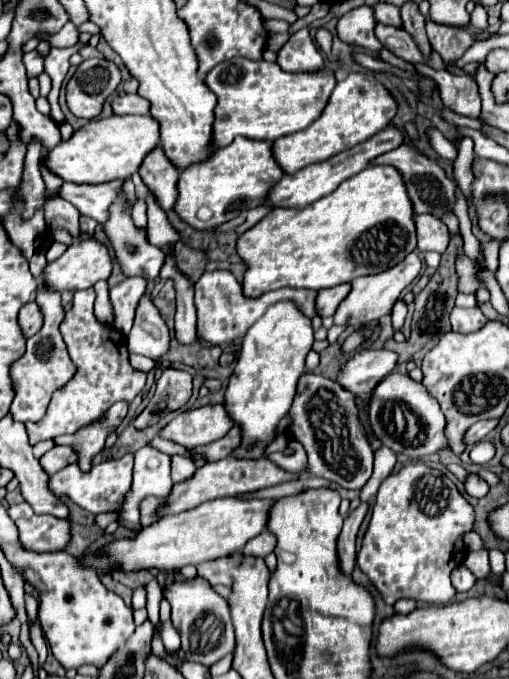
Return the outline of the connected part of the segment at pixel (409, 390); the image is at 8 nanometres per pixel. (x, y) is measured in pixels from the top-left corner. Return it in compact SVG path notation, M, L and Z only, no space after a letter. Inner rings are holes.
M391 372L379 382L371 398L369 418L371 418L371 430L375 432L375 436L397 454L423 458L423 456L437 454L441 450L451 448L445 436L447 420L441 412L439 402L427 392L427 388L421 382L411 380L407 374ZM401 408L409 408L413 414L401 414Z

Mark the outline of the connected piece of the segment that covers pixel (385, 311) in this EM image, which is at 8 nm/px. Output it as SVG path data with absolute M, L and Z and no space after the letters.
M411 252L411 256L407 256L405 260L401 260L395 268L389 268L387 272L379 272L373 276L361 276L353 280L353 288L347 296L347 300L343 300L343 304L337 308L335 314L335 324L349 324L349 326L363 326L367 322L379 320L383 316L389 316L395 302L399 300L401 292L419 276L421 272L421 260L417 256L417 252Z

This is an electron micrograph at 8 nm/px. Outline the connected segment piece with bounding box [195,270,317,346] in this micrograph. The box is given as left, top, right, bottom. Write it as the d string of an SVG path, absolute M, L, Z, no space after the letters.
M213 270L213 272L203 272L201 278L195 282L195 308L197 308L197 336L213 346L229 346L235 340L243 338L249 326L263 316L263 312L279 302L279 300L295 300L299 310L307 316L313 318L317 316L315 308L315 290L295 290L295 288L281 288L267 292L259 298L247 298L243 294L241 284L235 280L235 276L229 270Z

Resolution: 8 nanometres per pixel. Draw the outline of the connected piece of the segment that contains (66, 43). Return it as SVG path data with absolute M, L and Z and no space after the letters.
M67 22L57 34L37 34L37 38L49 42L51 48L69 48L69 46L75 46L79 42L77 36L79 36L79 30L71 22Z

